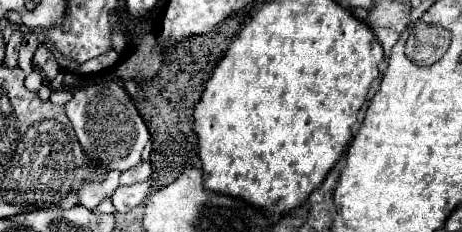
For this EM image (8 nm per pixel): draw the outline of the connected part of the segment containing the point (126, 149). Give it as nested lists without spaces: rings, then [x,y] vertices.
[[[117,82],[91,84],[73,92],[73,98],[65,104],[65,114],[73,124],[77,140],[89,162],[99,170],[127,170],[141,160],[141,152],[149,142],[149,130],[133,106],[127,92]]]

